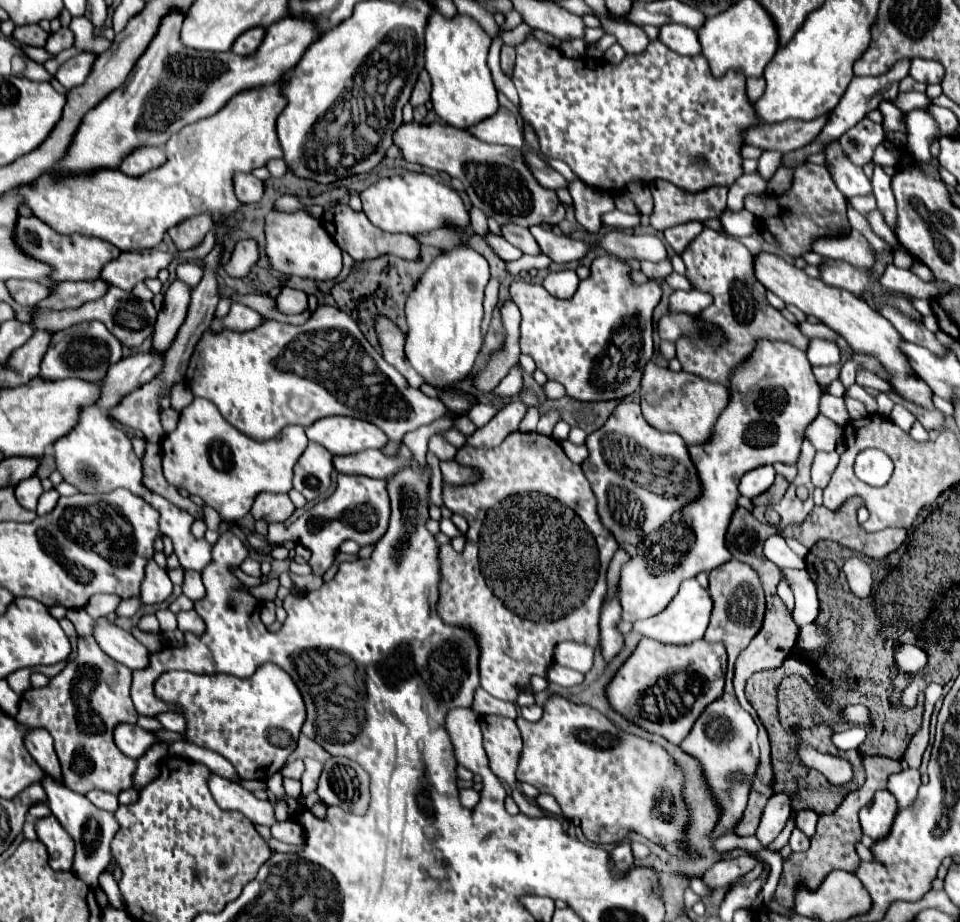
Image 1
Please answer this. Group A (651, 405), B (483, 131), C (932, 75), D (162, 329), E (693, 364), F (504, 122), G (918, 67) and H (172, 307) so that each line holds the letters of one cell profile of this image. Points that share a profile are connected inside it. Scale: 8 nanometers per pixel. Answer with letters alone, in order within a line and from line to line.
A
B F
C G
D H
E

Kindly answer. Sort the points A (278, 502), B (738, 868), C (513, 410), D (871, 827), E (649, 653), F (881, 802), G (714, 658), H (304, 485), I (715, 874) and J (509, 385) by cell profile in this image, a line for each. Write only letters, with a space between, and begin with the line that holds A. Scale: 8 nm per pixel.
A
B I
C
D F
E G
H
J

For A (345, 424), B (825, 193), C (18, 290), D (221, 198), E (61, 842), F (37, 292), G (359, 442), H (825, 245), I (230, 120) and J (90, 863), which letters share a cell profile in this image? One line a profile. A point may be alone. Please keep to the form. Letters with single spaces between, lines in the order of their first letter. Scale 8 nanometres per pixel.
A G
B
C F
D I
E
H
J

